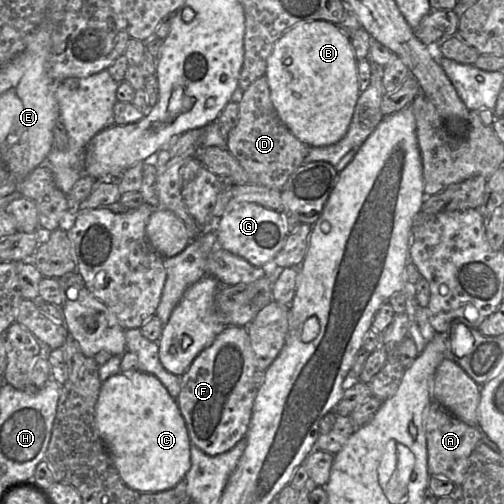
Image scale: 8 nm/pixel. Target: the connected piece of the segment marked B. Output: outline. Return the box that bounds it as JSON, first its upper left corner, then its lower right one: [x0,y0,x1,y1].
[264,20,361,147]

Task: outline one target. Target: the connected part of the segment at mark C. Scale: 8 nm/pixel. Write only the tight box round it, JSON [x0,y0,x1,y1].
[95,370,191,490]

